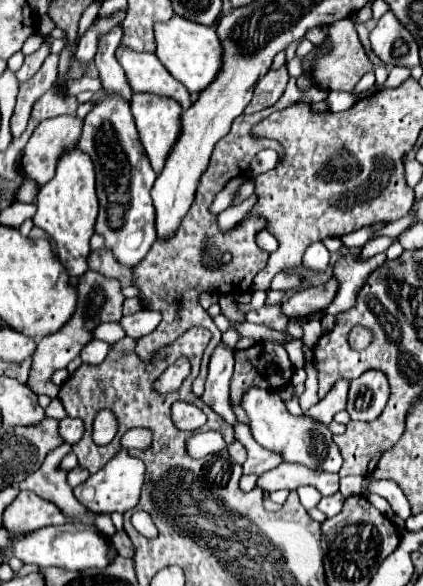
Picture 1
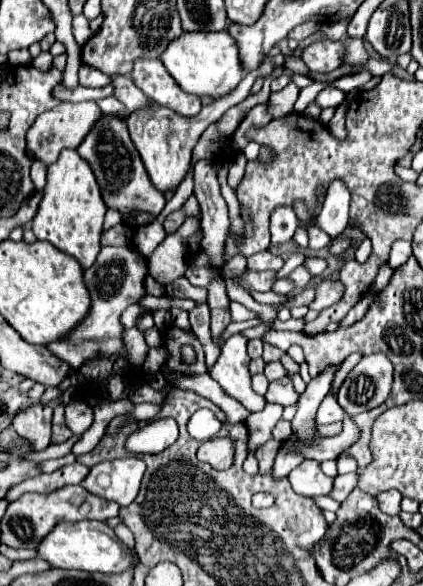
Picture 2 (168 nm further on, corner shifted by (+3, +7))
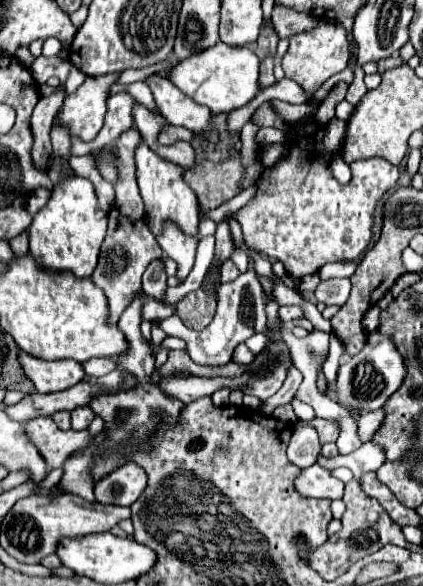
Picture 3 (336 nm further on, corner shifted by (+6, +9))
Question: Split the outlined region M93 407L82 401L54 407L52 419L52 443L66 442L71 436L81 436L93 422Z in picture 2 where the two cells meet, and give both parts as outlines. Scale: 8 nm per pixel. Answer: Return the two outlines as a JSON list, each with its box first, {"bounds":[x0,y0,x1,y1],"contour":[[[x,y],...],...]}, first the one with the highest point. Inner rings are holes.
[{"bounds":[64,401,93,436],"contour":[[[71,401],[64,405],[67,427],[73,435],[81,436],[89,429],[93,422],[93,407],[82,401]]]},{"bounds":[52,404,74,443],"contour":[[[59,404],[54,407],[54,415],[52,419],[52,443],[66,442],[71,436],[74,435],[67,427],[64,405]]]}]

